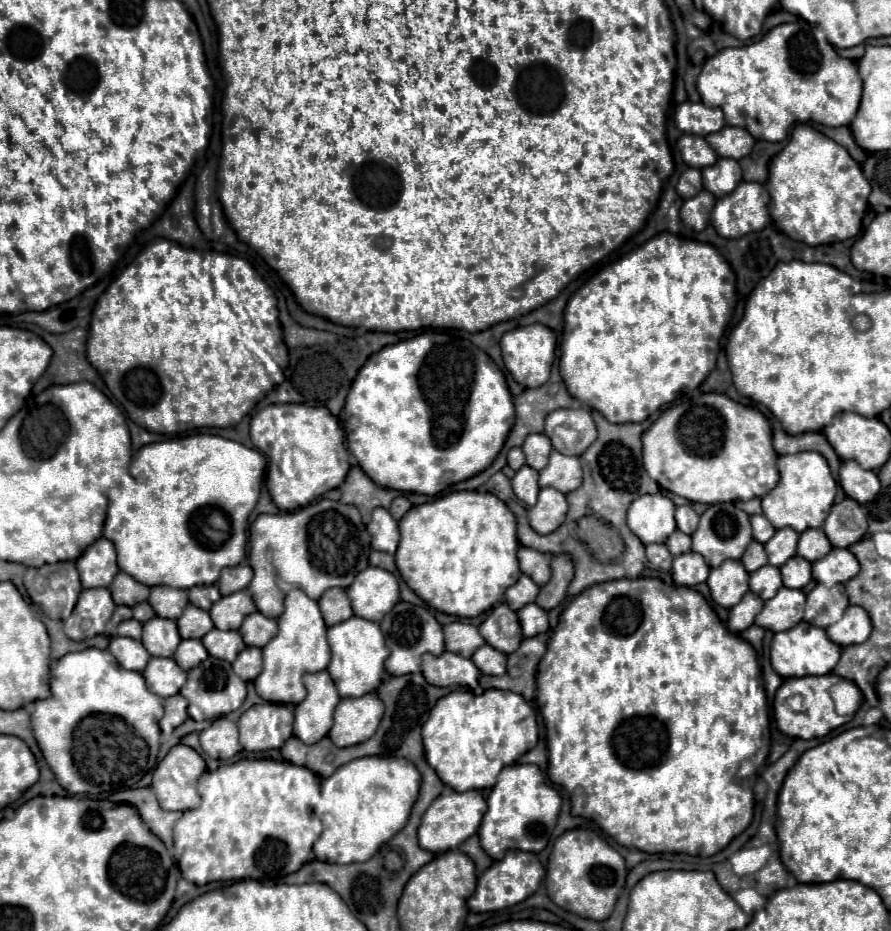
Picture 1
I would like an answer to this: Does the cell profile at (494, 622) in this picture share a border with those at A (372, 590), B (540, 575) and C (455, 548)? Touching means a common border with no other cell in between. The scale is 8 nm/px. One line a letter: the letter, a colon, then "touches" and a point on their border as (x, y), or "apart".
A: apart
B: apart
C: touches (494, 606)

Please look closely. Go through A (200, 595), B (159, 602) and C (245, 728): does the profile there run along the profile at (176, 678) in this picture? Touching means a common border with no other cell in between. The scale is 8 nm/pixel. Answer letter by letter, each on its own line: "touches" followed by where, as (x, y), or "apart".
A: apart
B: apart
C: apart

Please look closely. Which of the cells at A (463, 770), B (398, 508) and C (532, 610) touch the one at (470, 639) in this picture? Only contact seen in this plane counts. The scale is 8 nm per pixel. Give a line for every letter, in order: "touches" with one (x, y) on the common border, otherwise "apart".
A: apart
B: apart
C: apart

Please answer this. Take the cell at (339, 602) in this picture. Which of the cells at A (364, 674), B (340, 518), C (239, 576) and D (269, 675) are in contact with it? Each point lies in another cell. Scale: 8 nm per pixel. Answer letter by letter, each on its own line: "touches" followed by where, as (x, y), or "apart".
A: touches (341, 621)
B: touches (330, 588)
C: apart
D: touches (321, 614)

